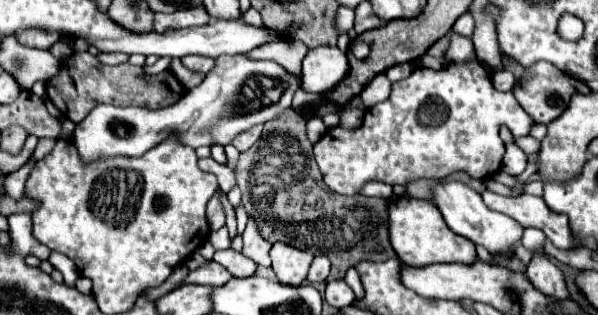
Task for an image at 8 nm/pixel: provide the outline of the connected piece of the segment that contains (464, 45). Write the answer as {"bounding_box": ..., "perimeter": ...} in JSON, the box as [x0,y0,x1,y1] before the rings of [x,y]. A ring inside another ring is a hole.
{"bounding_box":[445,34,475,62],"perimeter":[[[451,34],[451,46],[449,46],[445,58],[449,62],[475,60],[475,48],[473,48],[471,38],[465,38],[465,36],[459,36],[459,34]]]}

